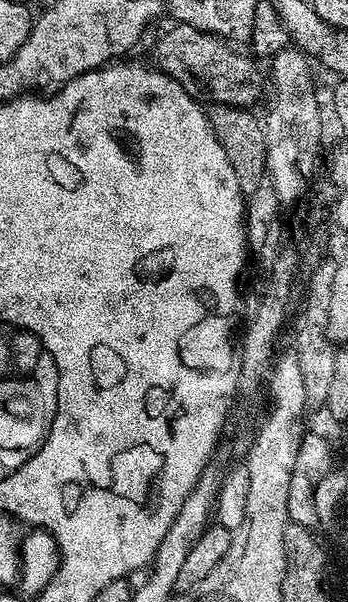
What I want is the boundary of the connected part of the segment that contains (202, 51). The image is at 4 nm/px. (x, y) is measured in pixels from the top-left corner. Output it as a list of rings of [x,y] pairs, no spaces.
[[[173,23],[170,26],[153,49],[152,60],[156,68],[178,81],[192,97],[218,105],[231,105],[235,109],[253,107],[261,97],[261,73],[257,70],[258,62],[248,52],[240,53],[237,50],[240,48],[222,37],[204,33],[190,25]]]

